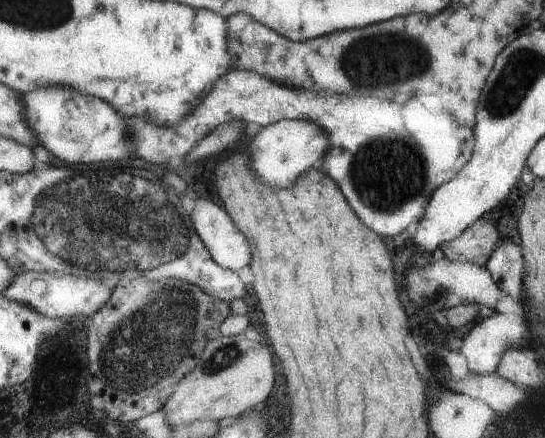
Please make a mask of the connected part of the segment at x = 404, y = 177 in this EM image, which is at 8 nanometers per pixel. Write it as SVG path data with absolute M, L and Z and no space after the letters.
M234 67L218 79L209 95L182 122L164 124L163 127L146 123L141 117L131 117L129 122L131 139L134 139L137 145L134 157L141 157L163 169L183 161L185 155L217 129L219 123L245 121L255 129L287 119L307 119L326 131L330 136L330 149L316 167L331 175L331 179L335 179L335 183L343 187L343 195L347 195L347 201L351 203L351 207L355 207L359 219L363 219L363 223L367 223L371 231L377 231L383 237L396 237L411 223L419 223L434 191L450 182L467 165L474 157L476 146L475 131L465 127L456 115L447 111L446 103L443 103L439 94L422 95L419 99L410 99L406 103L371 96L351 97L345 94L327 97L289 87L287 84L265 79L252 71L241 71Z

